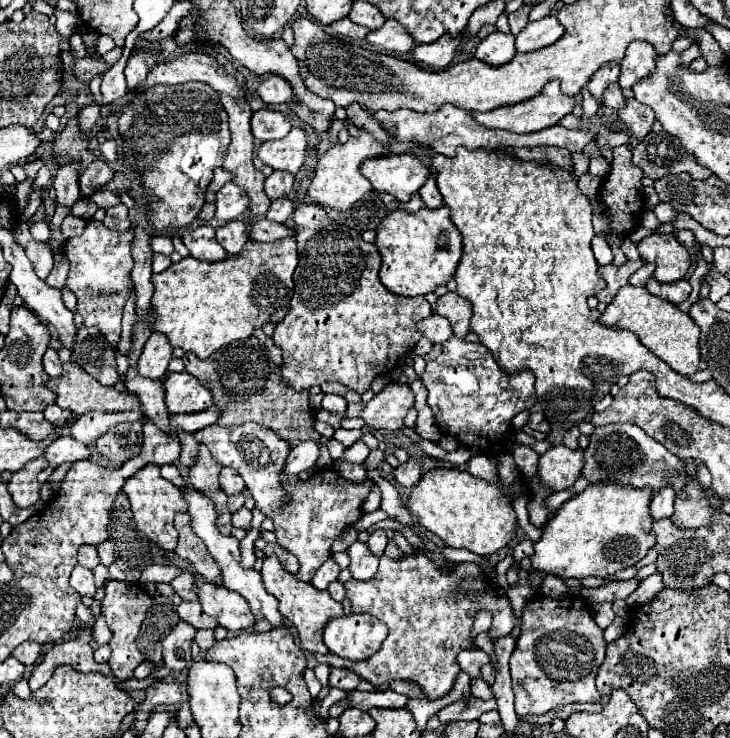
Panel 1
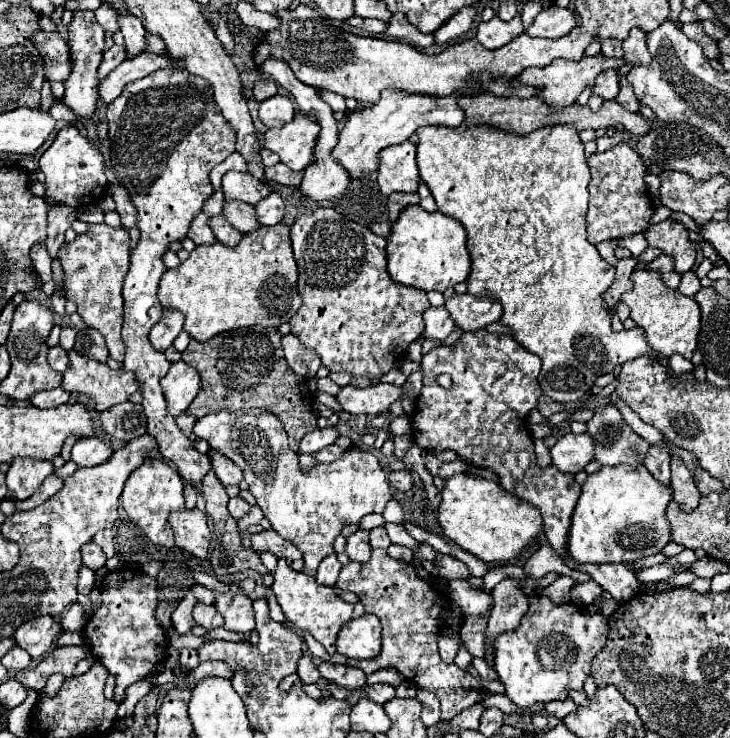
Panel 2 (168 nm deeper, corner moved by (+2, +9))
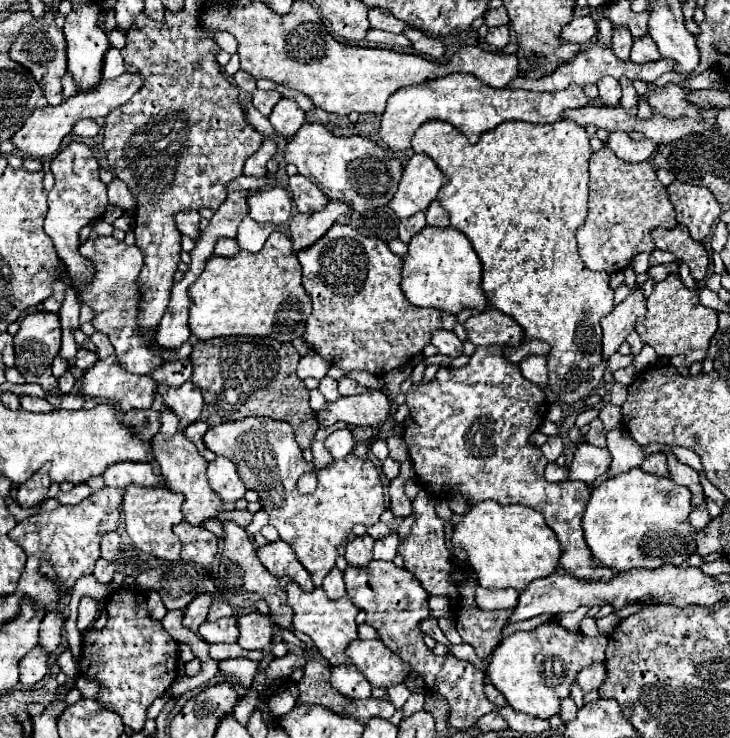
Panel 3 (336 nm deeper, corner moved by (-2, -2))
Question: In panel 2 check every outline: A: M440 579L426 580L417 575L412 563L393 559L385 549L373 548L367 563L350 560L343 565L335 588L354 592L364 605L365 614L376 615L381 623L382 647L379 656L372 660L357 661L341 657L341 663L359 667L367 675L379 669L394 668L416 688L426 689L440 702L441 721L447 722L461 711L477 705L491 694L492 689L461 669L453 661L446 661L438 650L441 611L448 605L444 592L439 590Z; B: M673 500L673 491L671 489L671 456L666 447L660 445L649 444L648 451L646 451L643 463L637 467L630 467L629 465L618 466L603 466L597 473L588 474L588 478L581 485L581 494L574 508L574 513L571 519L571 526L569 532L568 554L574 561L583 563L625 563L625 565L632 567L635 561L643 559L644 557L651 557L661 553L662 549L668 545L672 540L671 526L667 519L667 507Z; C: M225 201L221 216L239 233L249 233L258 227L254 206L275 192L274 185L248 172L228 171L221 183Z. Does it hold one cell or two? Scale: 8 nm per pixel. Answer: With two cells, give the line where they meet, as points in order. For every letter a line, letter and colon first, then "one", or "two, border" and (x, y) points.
A: one
B: two, border (642, 464), (658, 480), (664, 484), (670, 484)
C: two, border (225, 200), (240, 200), (253, 206)

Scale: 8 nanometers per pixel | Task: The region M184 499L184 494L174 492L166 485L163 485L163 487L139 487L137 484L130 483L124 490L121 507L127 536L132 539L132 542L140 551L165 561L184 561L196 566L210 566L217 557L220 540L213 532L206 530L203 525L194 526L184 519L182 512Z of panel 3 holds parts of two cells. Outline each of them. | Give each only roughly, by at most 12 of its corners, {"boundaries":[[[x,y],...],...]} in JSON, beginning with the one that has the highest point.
{"boundaries":[[[125,488],[127,536],[140,551],[181,561],[172,528],[185,520],[184,494]],[[182,520],[172,531],[181,561],[210,566],[219,539],[203,525]]]}

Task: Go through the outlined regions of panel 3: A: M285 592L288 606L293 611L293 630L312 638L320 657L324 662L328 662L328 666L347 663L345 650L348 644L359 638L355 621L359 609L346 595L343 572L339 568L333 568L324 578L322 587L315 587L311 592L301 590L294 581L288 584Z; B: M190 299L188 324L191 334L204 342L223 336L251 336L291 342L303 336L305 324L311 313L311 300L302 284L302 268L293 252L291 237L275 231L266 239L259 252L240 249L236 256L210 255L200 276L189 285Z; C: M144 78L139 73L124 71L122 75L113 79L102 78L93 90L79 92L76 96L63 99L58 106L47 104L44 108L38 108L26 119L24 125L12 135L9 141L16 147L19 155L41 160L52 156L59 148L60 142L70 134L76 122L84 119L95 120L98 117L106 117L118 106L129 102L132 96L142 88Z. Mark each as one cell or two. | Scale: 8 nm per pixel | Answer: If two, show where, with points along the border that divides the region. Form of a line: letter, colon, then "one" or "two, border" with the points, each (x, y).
A: two, border (322, 587), (323, 592), (328, 598), (336, 599), (345, 595)
B: one
C: one

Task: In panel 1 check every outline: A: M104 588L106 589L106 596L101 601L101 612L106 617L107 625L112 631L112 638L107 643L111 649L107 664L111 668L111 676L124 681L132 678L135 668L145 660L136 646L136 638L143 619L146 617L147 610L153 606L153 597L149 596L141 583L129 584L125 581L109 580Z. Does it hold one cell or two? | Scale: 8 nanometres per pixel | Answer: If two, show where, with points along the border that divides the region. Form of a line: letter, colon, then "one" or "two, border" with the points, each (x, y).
A: one

